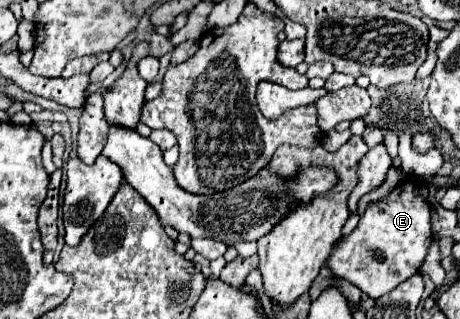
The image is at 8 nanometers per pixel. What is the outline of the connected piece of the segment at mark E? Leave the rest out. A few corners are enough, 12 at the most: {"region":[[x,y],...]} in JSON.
{"region":[[405,179],[327,265],[375,299],[413,277],[433,231]]}

